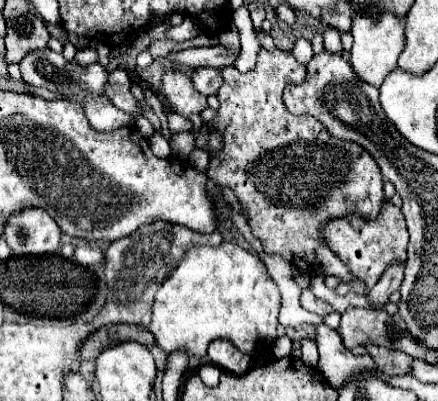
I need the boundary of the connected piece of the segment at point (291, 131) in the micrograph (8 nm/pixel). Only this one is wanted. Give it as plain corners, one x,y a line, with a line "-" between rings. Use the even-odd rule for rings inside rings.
262,50
254,70
242,74
234,66
220,68
224,84
218,90
218,116
214,120
216,132
222,136
222,150
210,154
208,180
230,188
242,208
244,218
260,240
262,248
270,256
282,256
286,262
296,266
300,272
316,274
320,264
316,260
316,248
324,246
322,228
334,218
346,218
350,214
374,220
384,204
382,174
372,156
354,142
338,140
328,134
324,124
312,116
292,116
282,104
282,90
286,84
298,84
304,80
306,66
298,64
290,52
274,50
272,54

